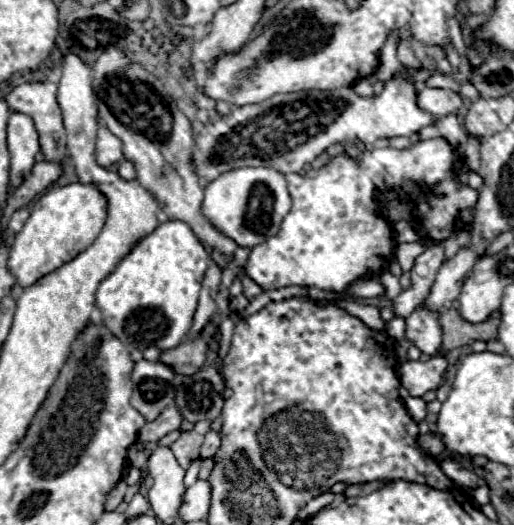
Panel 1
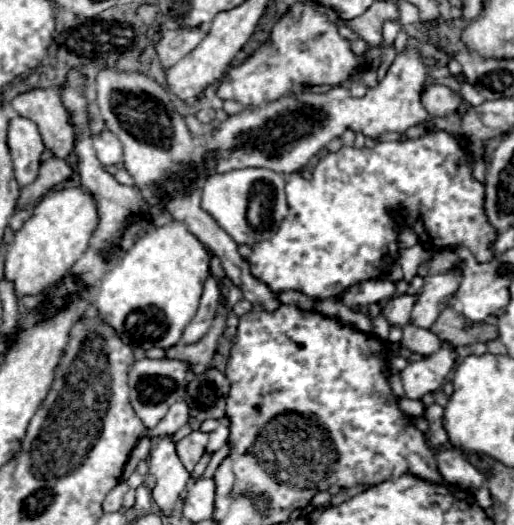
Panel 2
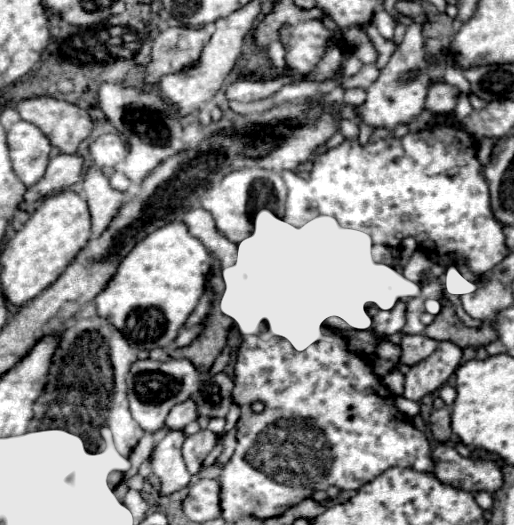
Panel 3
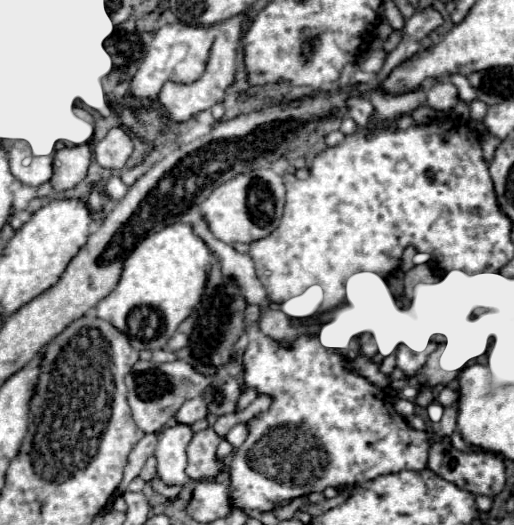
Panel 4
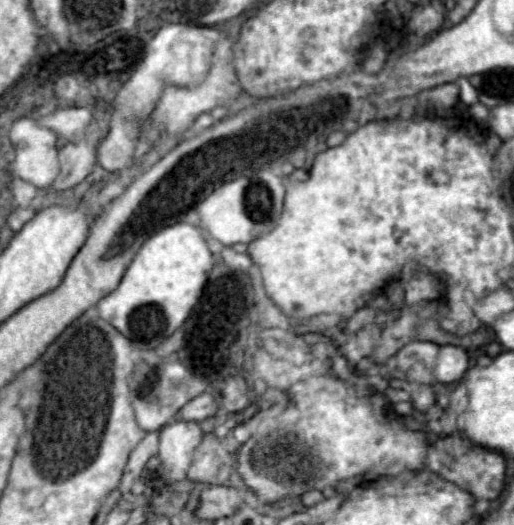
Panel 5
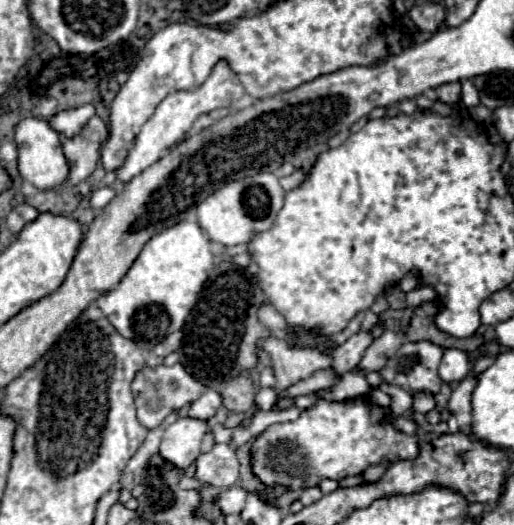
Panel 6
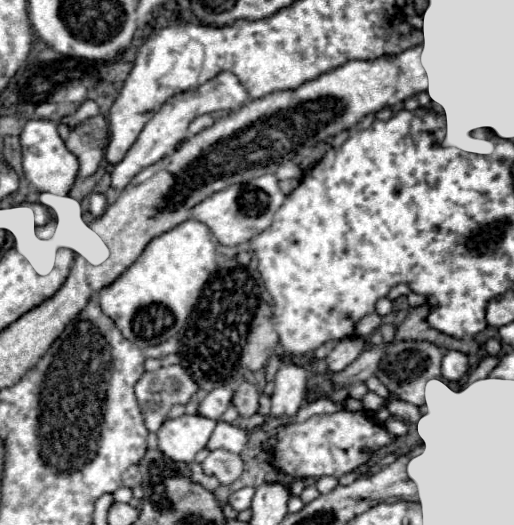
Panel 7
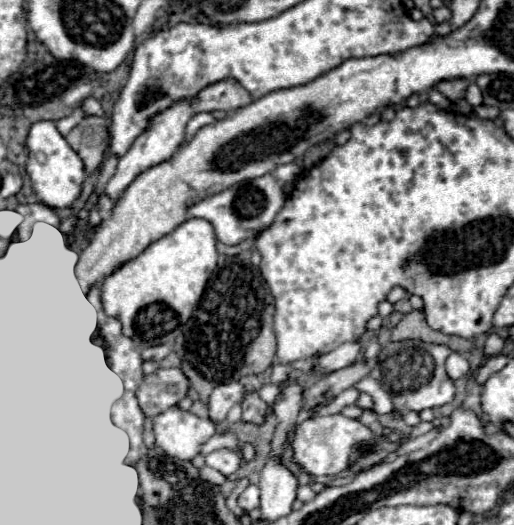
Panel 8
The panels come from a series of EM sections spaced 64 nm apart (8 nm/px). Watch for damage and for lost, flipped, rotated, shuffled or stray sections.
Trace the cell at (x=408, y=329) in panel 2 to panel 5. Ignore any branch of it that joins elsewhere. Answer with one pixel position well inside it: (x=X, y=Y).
(x=415, y=363)

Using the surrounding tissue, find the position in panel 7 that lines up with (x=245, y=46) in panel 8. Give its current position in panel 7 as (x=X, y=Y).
(x=245, y=46)

